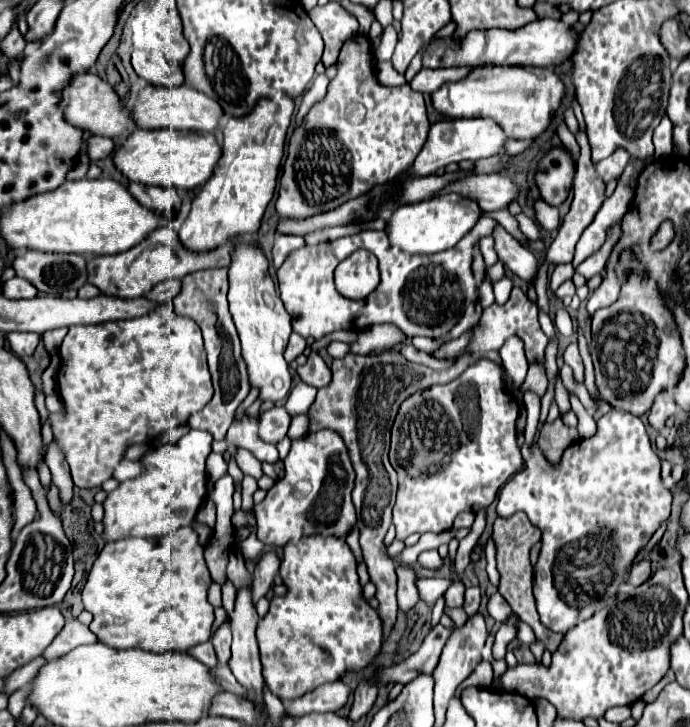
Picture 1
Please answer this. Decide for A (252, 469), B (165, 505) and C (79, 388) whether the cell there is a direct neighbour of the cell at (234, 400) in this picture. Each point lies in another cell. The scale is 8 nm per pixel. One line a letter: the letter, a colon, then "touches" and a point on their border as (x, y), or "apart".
A: apart
B: touches (205, 431)
C: touches (206, 356)

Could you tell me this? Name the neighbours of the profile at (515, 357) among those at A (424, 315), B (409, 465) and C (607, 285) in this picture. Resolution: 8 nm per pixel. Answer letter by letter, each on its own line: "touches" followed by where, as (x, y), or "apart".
A: apart
B: touches (515, 398)
C: apart

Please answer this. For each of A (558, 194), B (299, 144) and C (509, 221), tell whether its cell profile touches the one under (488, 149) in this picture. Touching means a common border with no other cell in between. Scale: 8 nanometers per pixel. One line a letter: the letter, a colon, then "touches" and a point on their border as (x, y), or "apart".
A: apart
B: touches (419, 152)
C: apart

